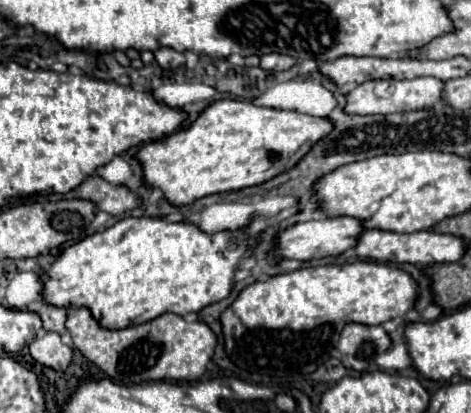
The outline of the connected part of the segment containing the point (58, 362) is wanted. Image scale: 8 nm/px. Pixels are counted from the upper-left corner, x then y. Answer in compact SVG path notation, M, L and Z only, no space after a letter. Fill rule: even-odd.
M40 331L38 337L30 343L30 355L34 361L54 371L66 371L72 361L72 347L64 345L58 333Z

